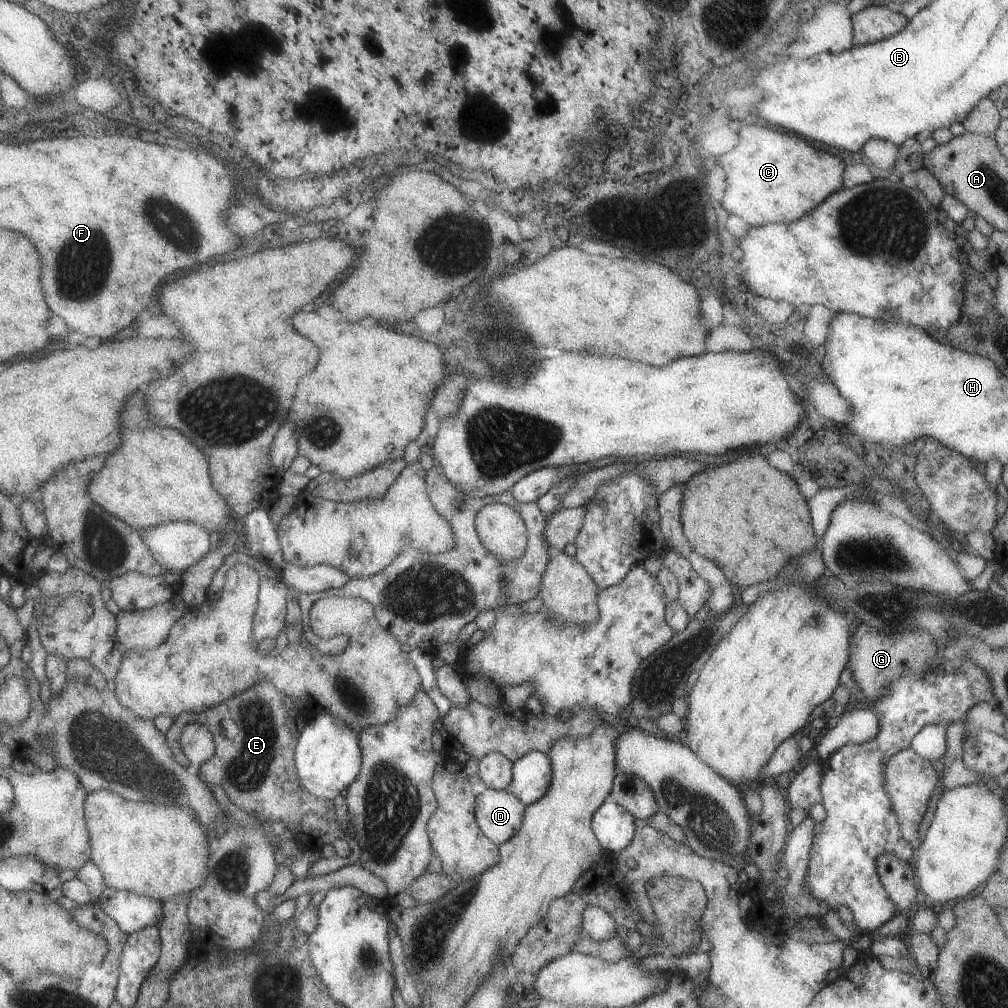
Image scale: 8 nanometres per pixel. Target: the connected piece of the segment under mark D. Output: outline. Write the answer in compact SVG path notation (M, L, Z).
M484 787L476 791L475 822L493 844L500 845L515 836L521 828L523 810L523 802L511 792Z

